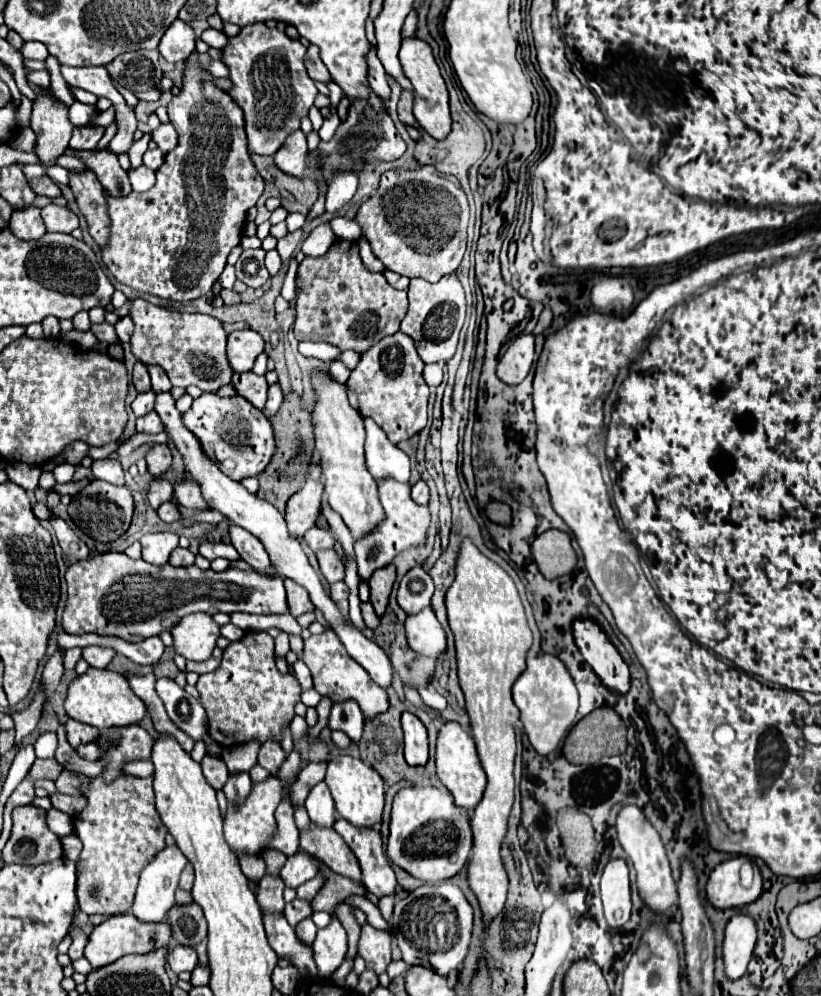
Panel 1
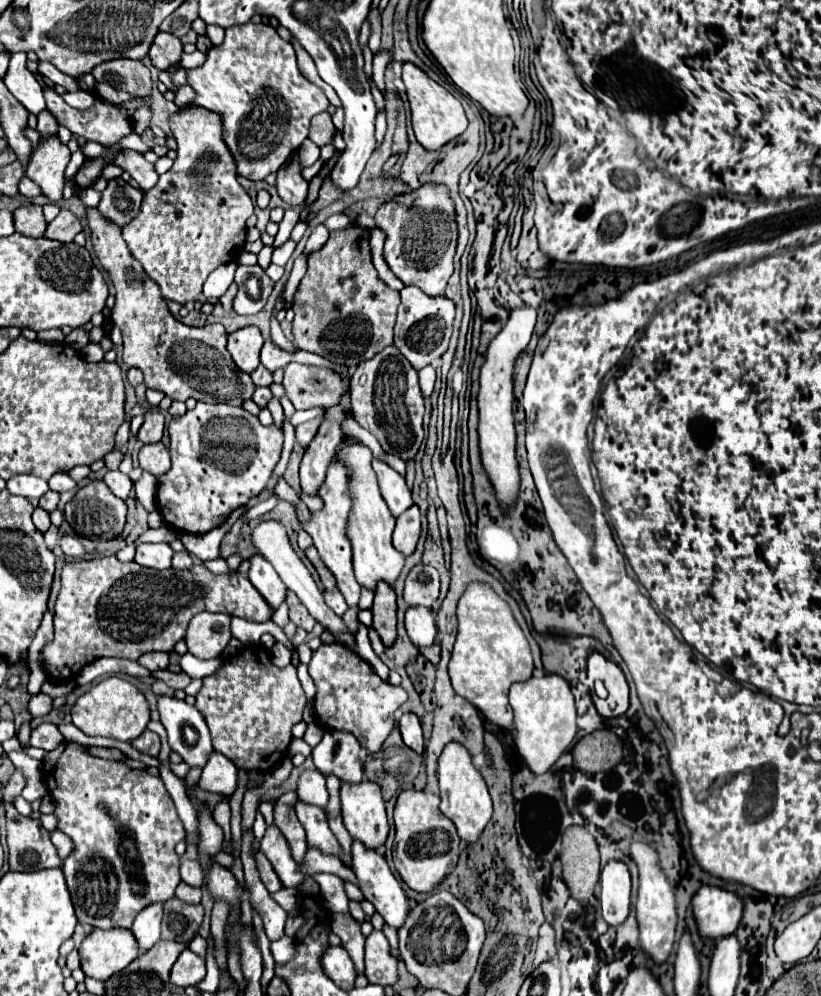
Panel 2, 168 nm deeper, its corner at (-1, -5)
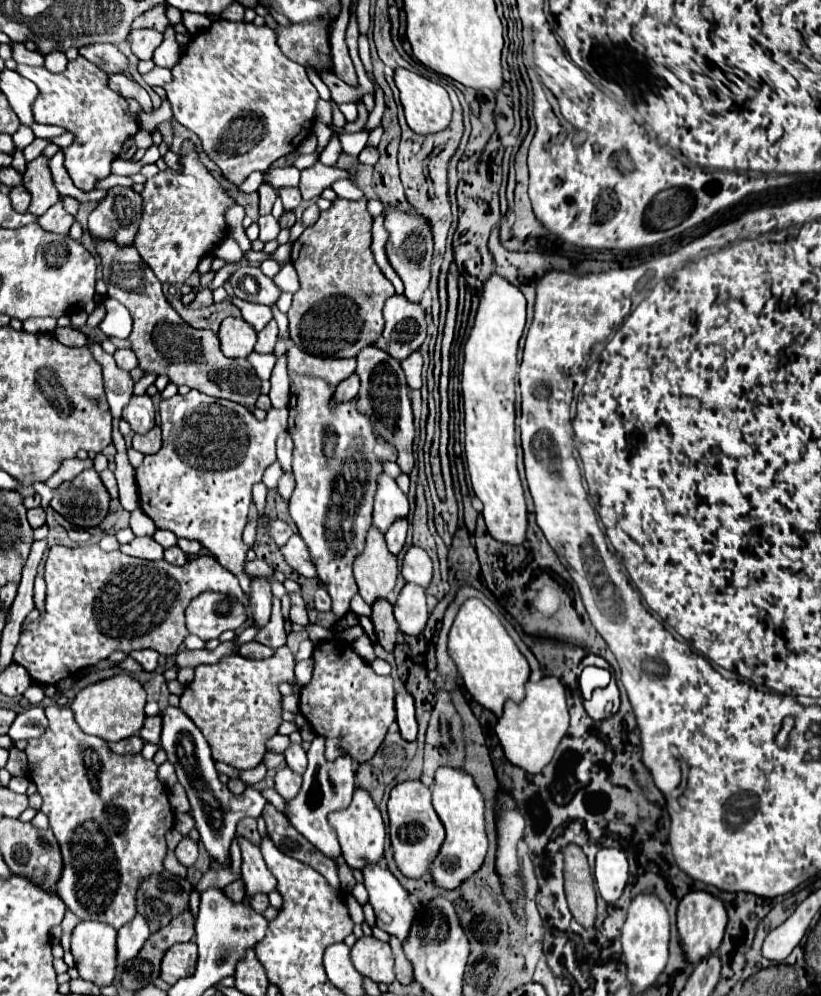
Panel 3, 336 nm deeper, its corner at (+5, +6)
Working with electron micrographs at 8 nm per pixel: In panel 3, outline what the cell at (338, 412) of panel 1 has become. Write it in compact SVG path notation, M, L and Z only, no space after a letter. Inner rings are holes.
M371 523L363 551L353 561L353 575L359 595L373 605L375 599L387 597L397 579L397 557L387 549L385 535Z

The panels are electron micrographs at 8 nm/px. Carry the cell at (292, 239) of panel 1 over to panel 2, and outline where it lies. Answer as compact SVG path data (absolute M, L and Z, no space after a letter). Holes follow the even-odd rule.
M289 239L287 242L285 242L285 244L283 244L283 246L280 246L273 251L271 263L281 267L284 266L291 258L295 248L296 243Z

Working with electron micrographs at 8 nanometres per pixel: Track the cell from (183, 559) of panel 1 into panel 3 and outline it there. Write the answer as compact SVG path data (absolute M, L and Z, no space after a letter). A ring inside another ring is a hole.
M173 545L173 547L165 549L165 559L167 559L169 563L173 563L173 565L183 565L183 563L187 561L187 555L181 551L181 547Z

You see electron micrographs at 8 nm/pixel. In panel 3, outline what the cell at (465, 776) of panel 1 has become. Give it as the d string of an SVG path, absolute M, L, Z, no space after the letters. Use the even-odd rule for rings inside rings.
M439 767L435 771L433 783L433 807L445 825L447 837L445 843L431 865L433 879L439 887L455 889L461 881L465 881L477 867L481 867L487 853L487 833L485 833L485 799L479 791L475 779L455 767Z

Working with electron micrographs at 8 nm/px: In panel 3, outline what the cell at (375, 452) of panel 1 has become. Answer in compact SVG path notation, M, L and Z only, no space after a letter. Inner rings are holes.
M381 473L377 477L373 523L381 529L381 533L385 533L389 523L393 523L393 519L407 517L407 513L409 513L407 495L397 487L393 477Z

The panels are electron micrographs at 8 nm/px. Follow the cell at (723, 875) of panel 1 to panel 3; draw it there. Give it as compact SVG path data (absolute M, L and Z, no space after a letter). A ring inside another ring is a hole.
M689 891L681 903L679 903L679 911L677 911L677 929L679 929L679 937L683 943L683 951L687 961L699 961L703 959L703 955L717 951L725 927L727 927L729 915L727 909L723 905L723 901L707 891Z

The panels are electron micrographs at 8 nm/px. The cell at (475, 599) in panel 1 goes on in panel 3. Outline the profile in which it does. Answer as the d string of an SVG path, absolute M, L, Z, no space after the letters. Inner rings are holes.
M469 597L461 605L455 623L449 631L449 657L453 659L457 673L463 679L465 689L471 697L497 715L503 711L507 699L521 701L525 695L525 681L529 679L529 663L519 651L499 617L479 599Z

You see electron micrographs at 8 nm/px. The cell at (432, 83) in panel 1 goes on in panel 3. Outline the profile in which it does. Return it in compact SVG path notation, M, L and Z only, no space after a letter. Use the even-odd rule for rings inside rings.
M401 67L395 69L395 85L401 93L399 99L405 109L407 125L415 133L437 133L451 123L453 105L441 85Z

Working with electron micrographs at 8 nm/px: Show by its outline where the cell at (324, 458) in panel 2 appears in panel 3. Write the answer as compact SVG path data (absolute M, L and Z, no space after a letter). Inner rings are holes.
M351 375L349 379L345 379L345 383L337 385L331 403L335 405L335 403L343 403L343 401L347 403L347 401L351 401L351 399L357 395L357 387L359 387L359 383L357 383L357 375Z

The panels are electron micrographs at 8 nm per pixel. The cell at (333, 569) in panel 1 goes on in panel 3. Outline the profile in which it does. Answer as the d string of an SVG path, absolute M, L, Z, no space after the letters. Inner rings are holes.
M293 535L283 547L281 553L285 557L285 561L301 575L305 577L317 577L317 569L311 561L311 553L309 547L305 545L305 541L301 539L301 535Z

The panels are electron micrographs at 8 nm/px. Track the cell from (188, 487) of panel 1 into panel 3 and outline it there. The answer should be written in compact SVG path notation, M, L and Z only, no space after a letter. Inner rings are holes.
M191 389L187 395L175 395L163 399L159 405L163 445L155 455L147 455L141 467L135 471L139 487L139 505L155 521L159 529L169 529L177 537L197 539L211 555L229 571L241 579L245 595L249 595L249 577L243 573L247 545L241 541L241 533L247 523L247 511L251 505L251 487L261 481L263 471L275 461L275 441L279 433L287 431L287 409L271 409L263 421L259 421L247 407L235 401L203 395Z

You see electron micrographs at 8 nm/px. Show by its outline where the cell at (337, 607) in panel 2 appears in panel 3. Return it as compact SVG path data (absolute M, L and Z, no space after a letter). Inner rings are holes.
M325 587L315 591L315 609L317 611L329 611L331 609L331 597L329 597Z

